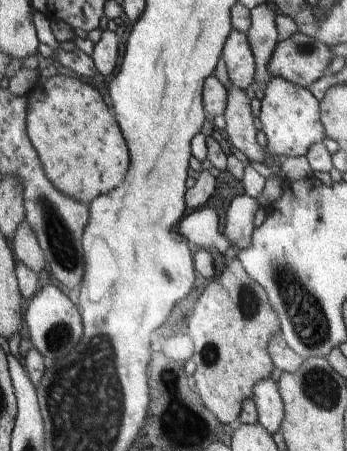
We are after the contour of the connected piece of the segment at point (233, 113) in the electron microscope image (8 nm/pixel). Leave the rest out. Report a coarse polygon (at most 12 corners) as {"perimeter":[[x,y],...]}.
{"perimeter":[[227,86],[227,140],[263,164],[245,90]]}

